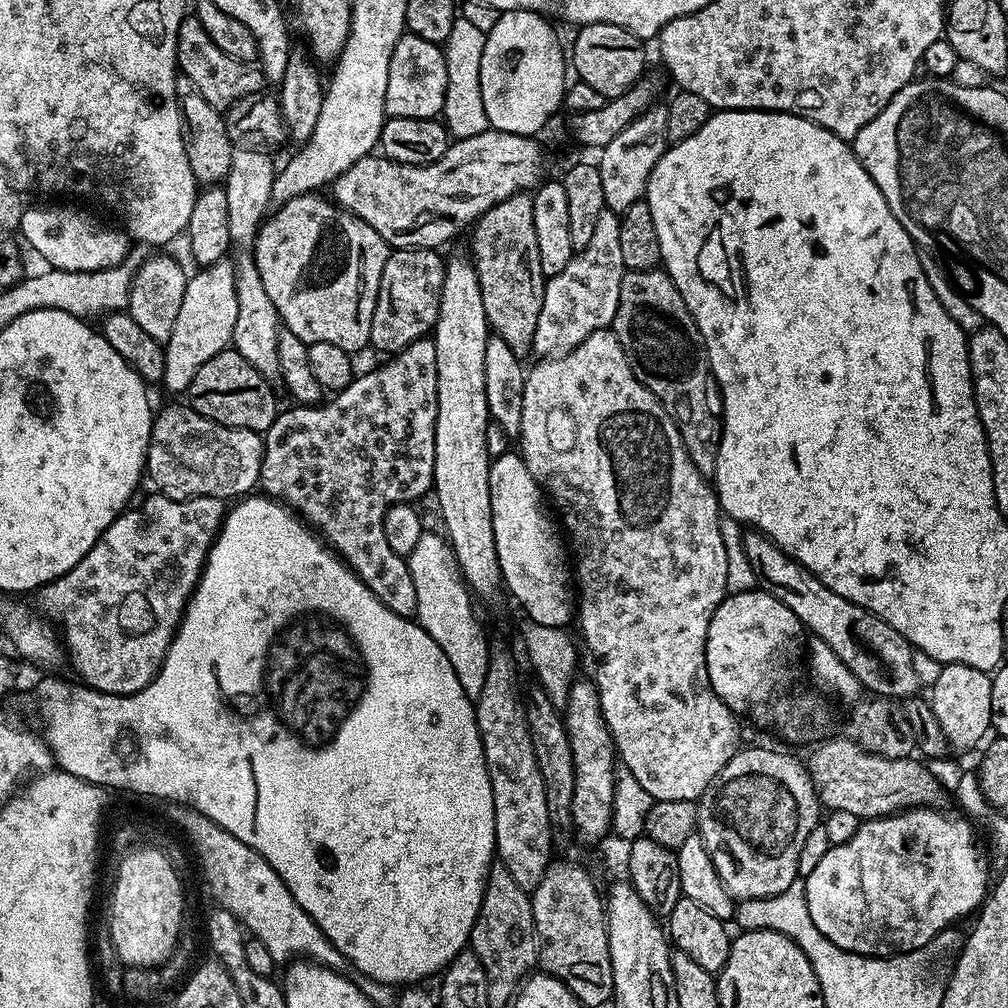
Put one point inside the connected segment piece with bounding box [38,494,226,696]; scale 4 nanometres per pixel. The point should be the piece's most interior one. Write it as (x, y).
(120, 605)

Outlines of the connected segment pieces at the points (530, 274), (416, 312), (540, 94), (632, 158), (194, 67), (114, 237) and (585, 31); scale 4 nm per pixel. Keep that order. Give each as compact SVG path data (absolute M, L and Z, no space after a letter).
M519 192L506 198L480 217L471 232L470 259L476 265L488 327L510 346L515 356L527 357L526 354L532 352L534 326L538 326L546 279L538 262L538 238L534 238L534 206L531 195Z
M397 248L389 251L386 266L382 266L382 282L378 286L378 298L374 306L374 318L370 322L369 345L384 354L401 352L415 340L427 337L436 327L438 306L444 281L445 257L434 248Z
M523 8L522 10L514 10L513 12L501 12L499 15L497 15L495 18L497 19L496 21L493 22L492 24L492 29L489 27L486 32L486 46L482 50L482 66L480 67L480 85L482 86L482 106L486 110L486 118L488 119L489 125L495 131L497 132L509 132L510 134L522 134L523 136L531 136L535 137L537 134L536 132L540 132L543 130L544 127L547 126L548 124L548 119L551 118L552 115L555 114L556 111L561 111L562 105L564 103L564 90L566 87L566 79L564 80L564 68L566 72L566 52L564 49L564 52L562 49L560 49L560 44L558 41L556 41L556 32L554 29L551 28L550 25L547 24L546 21L543 20L543 15L541 15L540 12L529 12L527 8Z
M656 102L636 116L632 122L612 142L599 153L598 167L602 178L602 194L605 205L611 211L622 214L648 190L648 175L654 170L658 158L666 150L667 107Z
M194 14L185 15L178 26L176 67L179 75L190 78L198 94L202 94L202 98L206 98L210 106L221 110L226 110L231 104L238 102L238 98L246 98L250 94L260 92L266 84L264 73L259 67L252 68L256 66L222 54L222 50L218 50L218 46L210 42L210 36L206 34L206 30L202 30L202 24Z
M28 206L22 214L18 232L19 235L24 235L23 243L25 245L28 243L48 263L45 265L49 269L57 272L101 272L129 259L130 237L127 232L119 227L116 228L111 228L110 225L103 224L98 217L91 216L88 212L79 212L76 208L32 208Z
M585 24L577 32L580 33L572 40L572 52L570 48L571 71L573 68L578 79L598 90L598 94L606 98L620 96L645 75L645 45L630 30L613 24Z

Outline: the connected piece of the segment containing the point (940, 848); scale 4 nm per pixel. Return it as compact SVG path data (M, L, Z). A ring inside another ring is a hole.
M935 807L910 808L894 816L867 821L850 842L831 845L818 866L803 877L806 906L814 926L834 946L863 956L891 956L894 950L927 948L939 932L951 928L963 916L971 917L983 904L990 887L988 868L976 845L971 819L936 812Z

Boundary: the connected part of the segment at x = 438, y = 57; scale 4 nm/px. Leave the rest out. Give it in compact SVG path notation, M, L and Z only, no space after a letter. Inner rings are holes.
M405 34L398 38L394 54L390 54L390 78L386 82L385 113L389 117L426 118L439 117L444 111L446 98L446 58L444 49L426 38Z

